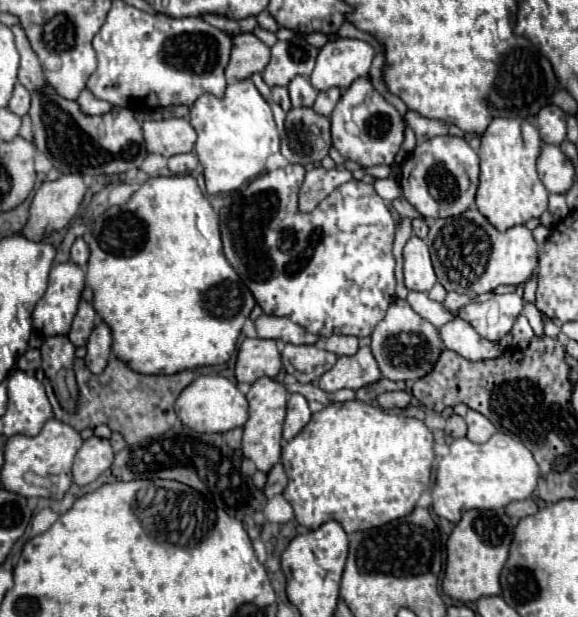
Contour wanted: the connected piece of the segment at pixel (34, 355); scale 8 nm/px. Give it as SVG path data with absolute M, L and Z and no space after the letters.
M29 349L25 355L17 359L16 366L19 369L25 369L27 373L35 373L41 369L41 353L39 349Z

